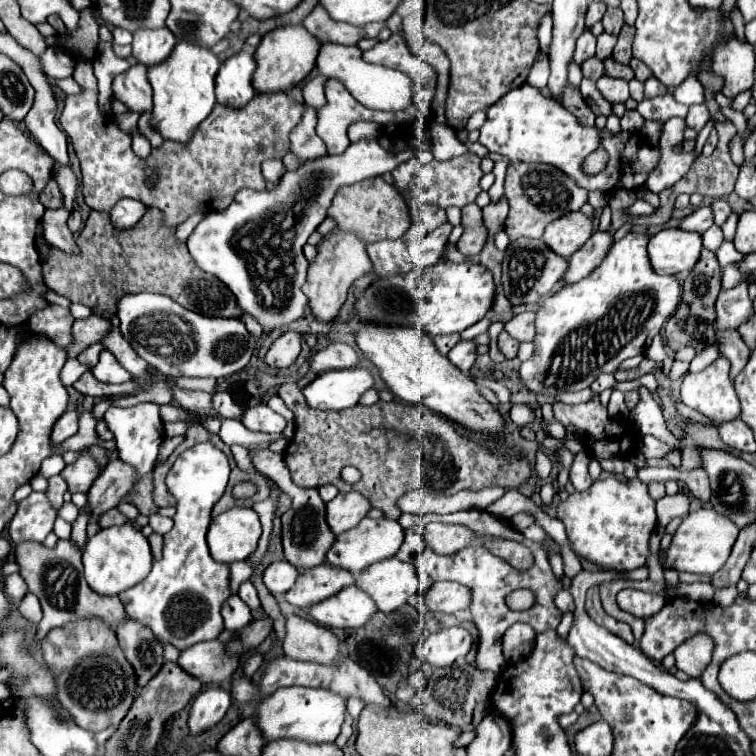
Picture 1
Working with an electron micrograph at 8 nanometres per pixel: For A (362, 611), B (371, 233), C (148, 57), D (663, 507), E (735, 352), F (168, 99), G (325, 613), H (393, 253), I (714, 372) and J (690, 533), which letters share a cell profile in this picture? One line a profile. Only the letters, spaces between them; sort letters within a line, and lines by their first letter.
A G
B
C
D
E
F
H
I
J

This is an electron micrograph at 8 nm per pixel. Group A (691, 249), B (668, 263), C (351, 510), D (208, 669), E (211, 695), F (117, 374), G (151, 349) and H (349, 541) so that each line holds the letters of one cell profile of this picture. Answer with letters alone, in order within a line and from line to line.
A B
C
D
E
F
G
H

